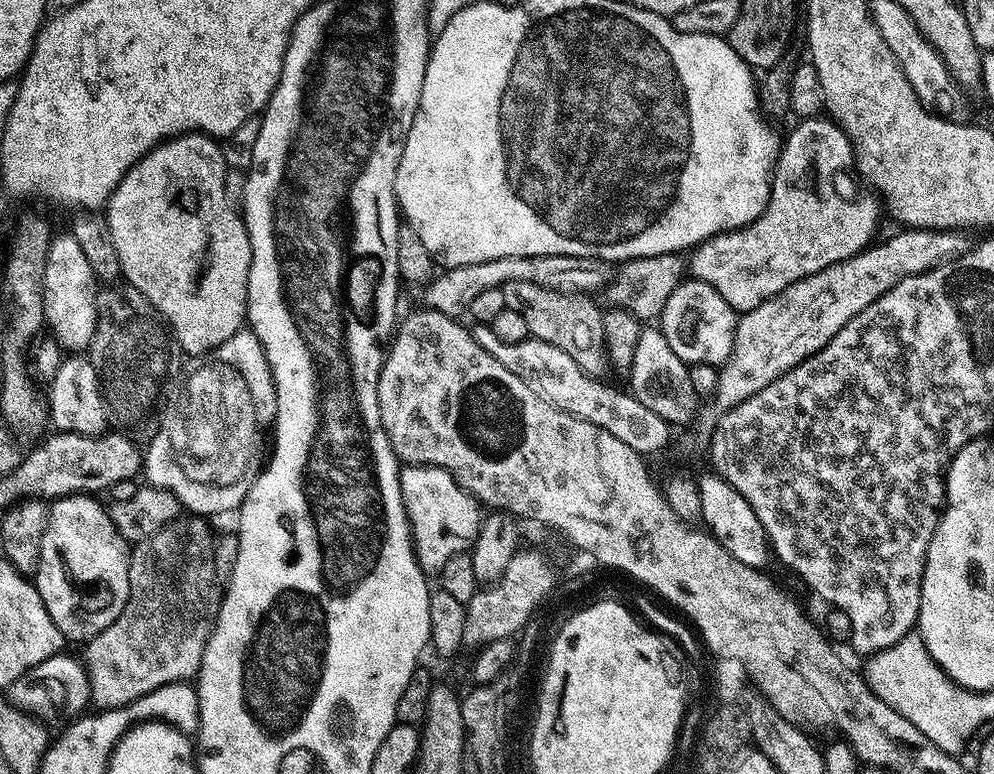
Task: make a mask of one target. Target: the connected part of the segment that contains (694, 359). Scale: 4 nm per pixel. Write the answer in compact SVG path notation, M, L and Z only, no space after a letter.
M688 278L674 290L674 294L670 294L670 302L666 302L658 318L658 327L670 350L674 350L685 364L719 366L732 352L737 319L737 313L712 287L701 280Z

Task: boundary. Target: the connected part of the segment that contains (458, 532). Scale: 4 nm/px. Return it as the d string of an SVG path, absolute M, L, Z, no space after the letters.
M427 464L401 467L400 489L404 509L408 511L408 523L412 525L416 561L425 573L439 574L450 558L468 552L478 538L481 505L445 468L433 468Z

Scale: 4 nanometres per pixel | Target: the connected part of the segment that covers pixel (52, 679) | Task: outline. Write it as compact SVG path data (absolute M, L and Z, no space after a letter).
M61 654L46 658L46 662L38 662L26 674L19 676L11 686L6 689L7 699L16 707L29 712L37 719L43 720L45 725L53 726L59 720L71 721L79 717L89 707L92 699L92 686L88 680L88 670L83 663L80 664L72 656Z

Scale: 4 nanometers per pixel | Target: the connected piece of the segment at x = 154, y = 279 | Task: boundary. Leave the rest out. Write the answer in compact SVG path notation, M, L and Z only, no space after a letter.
M193 130L182 136L174 136L171 140L163 141L150 149L143 158L134 165L122 178L119 186L112 191L106 205L108 229L110 238L114 242L114 250L118 254L118 262L123 279L134 285L164 317L165 325L170 329L174 337L177 349L185 352L185 357L204 356L207 352L213 352L222 342L226 342L245 327L248 314L248 279L250 278L250 266L252 265L252 247L248 237L248 228L244 225L243 215L226 198L224 180L228 177L230 169L224 160L224 149L213 137L201 134Z

